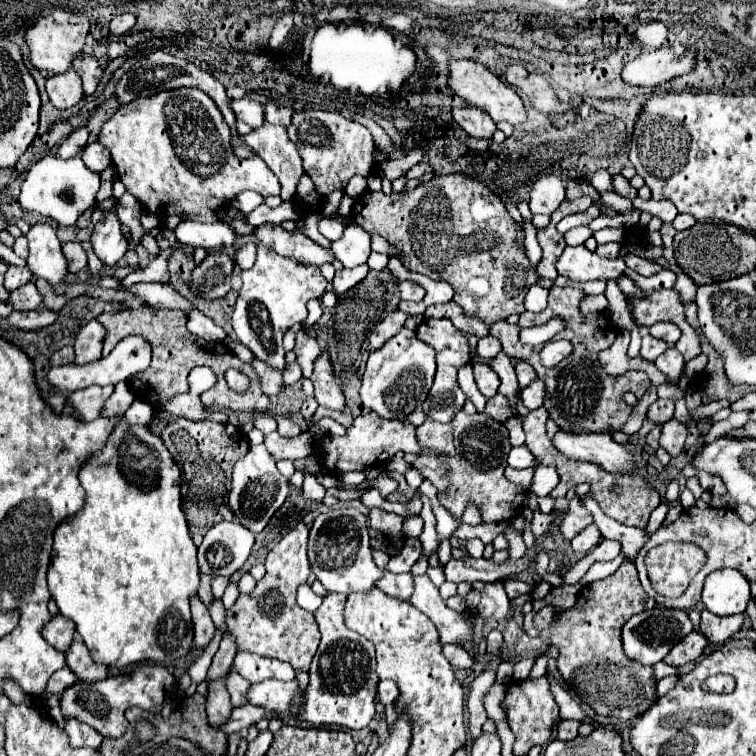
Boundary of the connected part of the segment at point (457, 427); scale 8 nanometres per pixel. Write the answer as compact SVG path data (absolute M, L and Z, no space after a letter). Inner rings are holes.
M462 410L448 424L436 424L430 418L426 418L424 424L416 428L416 438L418 444L422 446L422 454L410 458L412 466L430 480L446 482L444 486L446 493L439 493L438 500L456 519L461 519L466 504L470 502L478 504L484 522L508 520L520 512L526 494L522 494L522 486L508 482L504 476L506 458L512 446L508 440L508 430L502 422L496 422L486 414L478 414L478 412L468 416ZM438 454L446 454L444 466L436 458ZM450 497L455 501L451 501Z

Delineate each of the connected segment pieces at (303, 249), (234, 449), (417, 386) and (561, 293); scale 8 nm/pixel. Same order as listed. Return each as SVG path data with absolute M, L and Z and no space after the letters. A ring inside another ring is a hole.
M262 224L256 228L256 238L268 246L274 248L280 256L290 256L296 258L298 262L304 264L330 264L334 260L332 252L326 252L322 246L318 246L316 242L312 242L306 234L302 234L300 230L284 230L282 226L276 224Z
M184 418L170 420L160 432L172 458L182 468L182 510L186 514L190 534L206 534L214 524L232 520L228 506L232 466L248 452L246 434L232 424L218 422L190 422Z
M402 328L396 336L388 340L380 350L370 352L366 372L362 376L362 404L382 418L400 418L404 420L414 408L422 406L426 400L436 372L434 348L416 336L416 332Z
M552 286L550 288L550 296L548 296L548 308L534 314L534 312L524 312L520 316L520 324L508 324L504 320L500 320L492 326L492 334L496 338L500 338L502 350L510 356L510 358L518 358L524 360L528 364L534 366L534 370L538 372L538 378L546 384L546 402L544 408L548 410L550 418L556 420L556 424L562 430L570 430L570 432L594 432L594 430L608 430L608 426L622 430L622 424L626 422L626 418L630 416L632 408L624 402L624 392L634 392L638 398L648 390L650 380L644 372L628 372L620 378L608 378L608 374L604 370L600 370L598 364L598 352L606 350L608 344L612 344L616 340L618 328L608 320L608 316L604 312L596 312L590 316L582 316L580 314L580 300L582 300L584 292L572 286ZM552 316L560 316L566 322L566 328L556 334L556 338L566 338L572 342L574 346L574 354L570 358L566 358L558 368L548 370L544 366L540 366L540 350L542 346L526 346L520 342L518 338L518 330L526 328L526 326L542 326L546 324ZM588 404L594 404L592 410L588 410ZM578 406L578 408L576 408Z

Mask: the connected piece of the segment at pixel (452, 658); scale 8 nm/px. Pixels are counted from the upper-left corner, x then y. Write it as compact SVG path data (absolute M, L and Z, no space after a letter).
M447 644L442 647L442 652L454 668L470 668L475 662L474 656L470 655L461 646Z

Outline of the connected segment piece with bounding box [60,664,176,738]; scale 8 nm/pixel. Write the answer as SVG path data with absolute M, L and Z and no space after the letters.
M142 664L136 666L128 674L118 674L118 676L108 676L98 682L78 682L76 686L70 686L64 690L60 706L62 714L66 718L76 718L94 730L98 730L104 738L118 738L126 732L128 720L124 718L124 712L130 706L138 706L146 712L160 712L166 698L168 698L168 688L174 686L174 676L168 672L166 666L162 664Z

